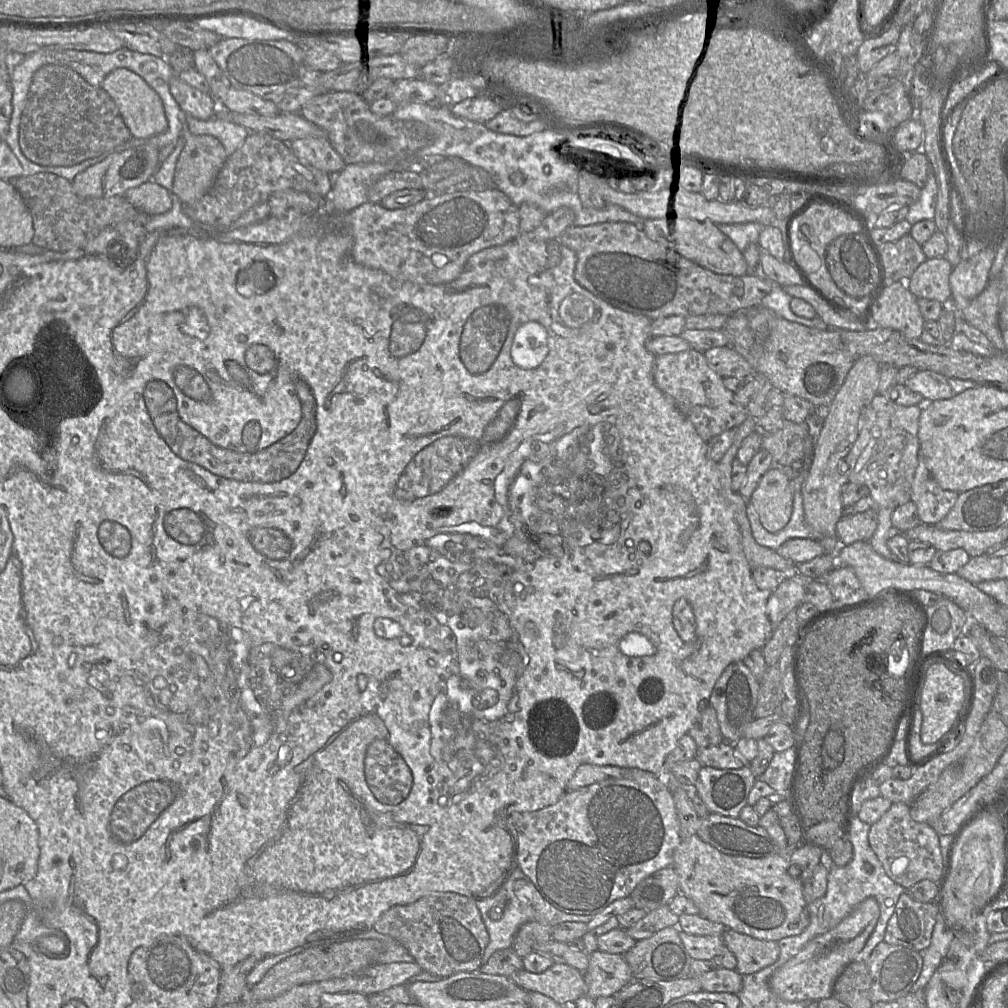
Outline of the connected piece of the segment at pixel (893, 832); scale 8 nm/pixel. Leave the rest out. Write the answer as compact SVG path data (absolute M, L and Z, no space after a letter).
M892 803L889 810L870 826L868 838L888 877L905 889L921 880L939 881L944 867L939 835L931 825L911 818L910 805Z

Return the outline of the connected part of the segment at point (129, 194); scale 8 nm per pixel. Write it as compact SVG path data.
M152 180L126 190L122 197L146 215L166 213L172 206L170 192Z

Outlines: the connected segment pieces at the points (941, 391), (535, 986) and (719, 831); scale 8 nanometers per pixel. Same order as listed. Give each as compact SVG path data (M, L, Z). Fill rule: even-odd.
M918 370L905 385L911 391L920 393L926 402L950 399L955 395L948 383L948 378L930 370Z
M554 963L542 973L516 970L509 977L524 990L539 992L561 1005L575 1002L586 993L584 974L566 964Z
M710 813L701 818L697 835L728 855L760 858L776 853L774 841L765 828L748 825L739 817Z

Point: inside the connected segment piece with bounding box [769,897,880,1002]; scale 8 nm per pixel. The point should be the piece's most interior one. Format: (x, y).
(810, 975)

